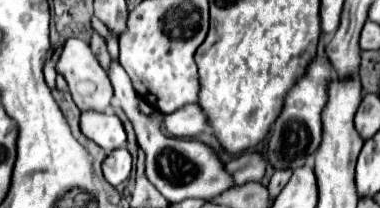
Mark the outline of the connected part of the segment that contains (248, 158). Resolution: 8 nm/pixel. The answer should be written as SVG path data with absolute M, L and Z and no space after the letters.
M247 151L227 163L227 171L233 175L237 185L243 185L247 181L261 181L265 175L265 167L267 159L257 151Z

